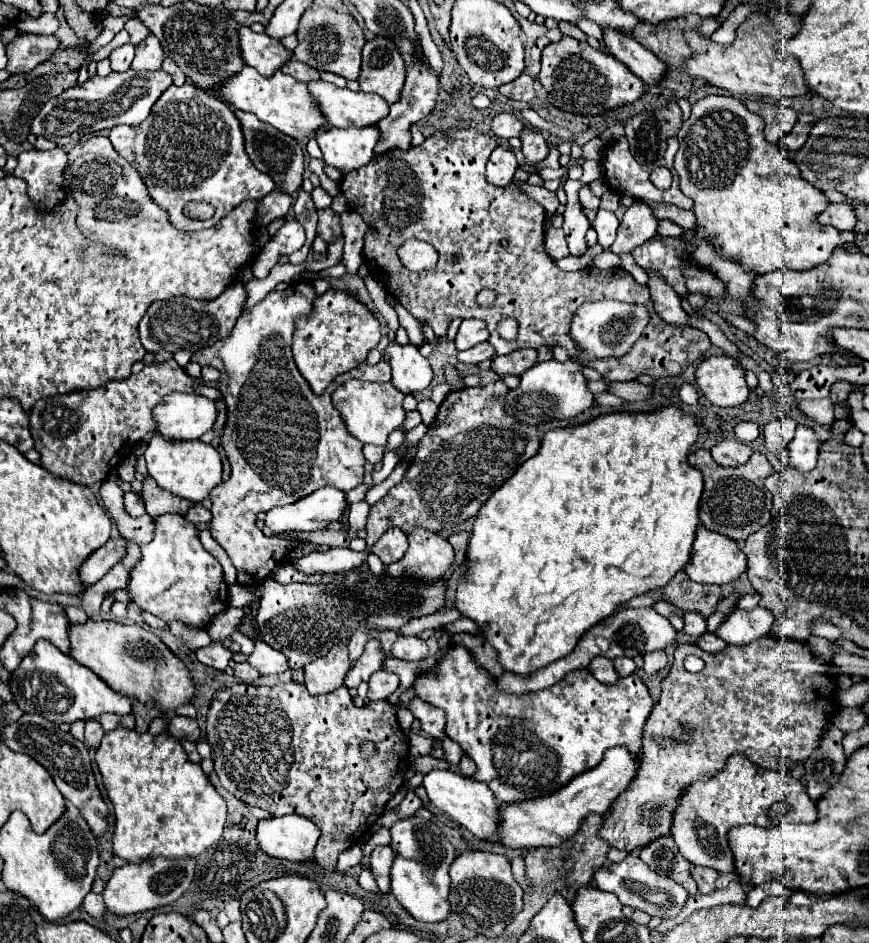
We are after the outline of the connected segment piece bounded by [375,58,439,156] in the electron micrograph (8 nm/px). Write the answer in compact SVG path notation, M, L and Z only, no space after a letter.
M413 58L411 64L407 66L407 80L405 86L401 90L399 102L391 104L391 112L387 118L383 118L383 122L379 122L379 130L381 130L381 138L379 144L375 146L375 156L383 156L389 150L409 150L411 148L411 124L419 122L421 118L425 118L433 108L435 108L435 100L437 100L437 90L439 90L439 78L437 74L433 74L433 70L429 68L429 64L421 58Z

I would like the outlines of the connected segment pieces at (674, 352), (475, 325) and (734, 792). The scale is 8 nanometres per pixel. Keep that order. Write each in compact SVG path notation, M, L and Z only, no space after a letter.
M651 312L649 326L643 330L637 344L625 356L621 356L619 360L617 358L603 358L603 360L595 360L595 362L589 360L587 366L601 372L607 382L627 382L627 380L635 380L639 374L663 378L663 376L681 374L691 362L695 362L709 348L711 348L711 342L707 338L707 334L703 334L701 330L667 326L667 322L663 322L663 318L659 318L655 312Z
M463 320L459 326L459 334L455 338L455 346L457 350L469 350L471 346L487 340L489 340L489 330L483 320Z
M733 754L727 760L725 770L721 770L717 776L695 782L687 788L673 816L671 836L677 842L681 856L691 864L713 868L723 874L735 874L737 870L727 832L739 824L769 826L769 808L777 802L785 806L785 816L793 816L797 822L815 822L817 818L817 806L799 780L791 778L791 774L763 770L751 764L743 754Z

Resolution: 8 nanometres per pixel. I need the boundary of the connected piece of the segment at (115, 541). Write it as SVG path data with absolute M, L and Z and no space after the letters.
M111 538L105 542L105 546L101 546L99 550L95 550L81 566L79 576L83 580L83 584L91 586L95 582L99 582L99 578L103 578L111 566L115 566L115 562L119 562L119 558L123 558L123 554L127 552L127 542L123 538Z

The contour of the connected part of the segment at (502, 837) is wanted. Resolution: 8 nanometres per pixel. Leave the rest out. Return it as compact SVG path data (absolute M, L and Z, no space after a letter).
M611 748L605 752L605 758L599 766L593 770L587 770L579 776L575 776L565 788L561 788L555 794L527 800L527 802L515 802L515 804L505 804L499 812L501 824L497 832L497 842L489 840L485 844L489 846L511 846L511 850L529 850L535 846L559 846L565 842L569 836L573 836L583 818L589 816L591 812L605 814L613 800L627 790L631 784L633 776L637 774L639 760L635 760L627 748Z

